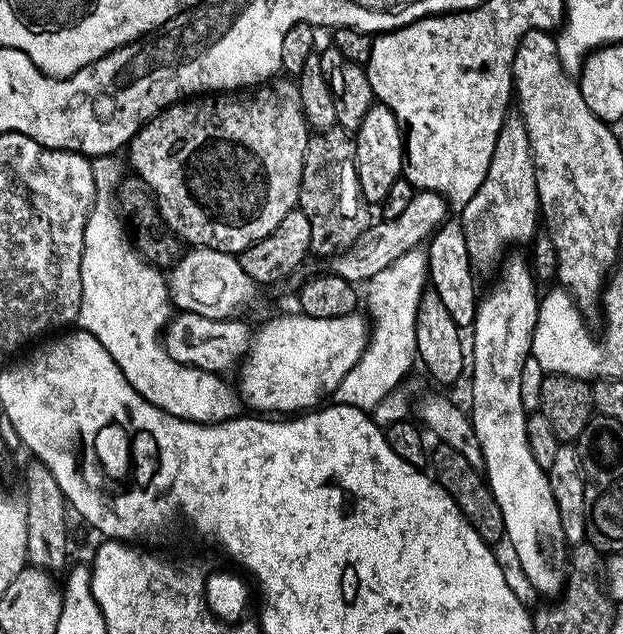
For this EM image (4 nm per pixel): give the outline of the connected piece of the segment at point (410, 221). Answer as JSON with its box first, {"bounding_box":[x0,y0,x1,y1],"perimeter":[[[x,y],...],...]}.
{"bounding_box":[331,191,450,285],"perimeter":[[[417,191],[416,197],[406,206],[406,211],[393,220],[381,219],[380,224],[373,223],[357,240],[331,257],[331,275],[346,278],[351,284],[363,285],[374,278],[380,270],[385,270],[396,258],[412,248],[419,248],[432,236],[433,232],[445,222],[450,205],[437,192]]]}

